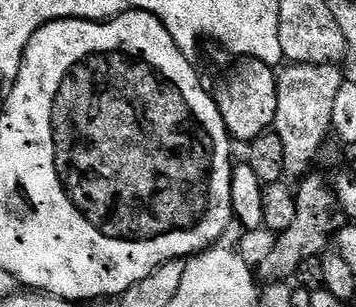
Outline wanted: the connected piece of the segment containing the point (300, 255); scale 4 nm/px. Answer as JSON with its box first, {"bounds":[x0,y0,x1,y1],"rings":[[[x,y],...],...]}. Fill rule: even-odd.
{"bounds":[258,172,338,283],"rings":[[[316,172],[309,173],[301,182],[304,183],[295,187],[298,212],[294,216],[294,221],[290,228],[276,235],[274,252],[270,252],[270,256],[266,256],[266,260],[262,260],[258,267],[259,277],[265,283],[295,279],[298,268],[311,257],[321,257],[329,249],[337,233],[338,199],[335,189],[329,183],[327,186]]]}

